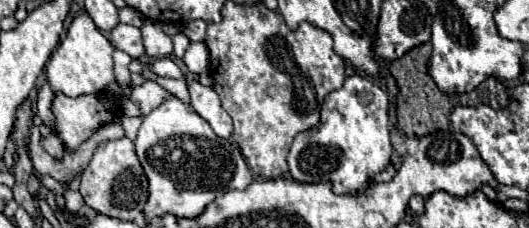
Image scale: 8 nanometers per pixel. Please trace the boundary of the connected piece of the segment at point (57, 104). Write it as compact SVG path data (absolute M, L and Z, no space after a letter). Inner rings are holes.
M56 94L52 100L54 134L64 142L66 150L76 150L100 126L110 124L114 114L106 108L104 94L86 94L68 98Z

